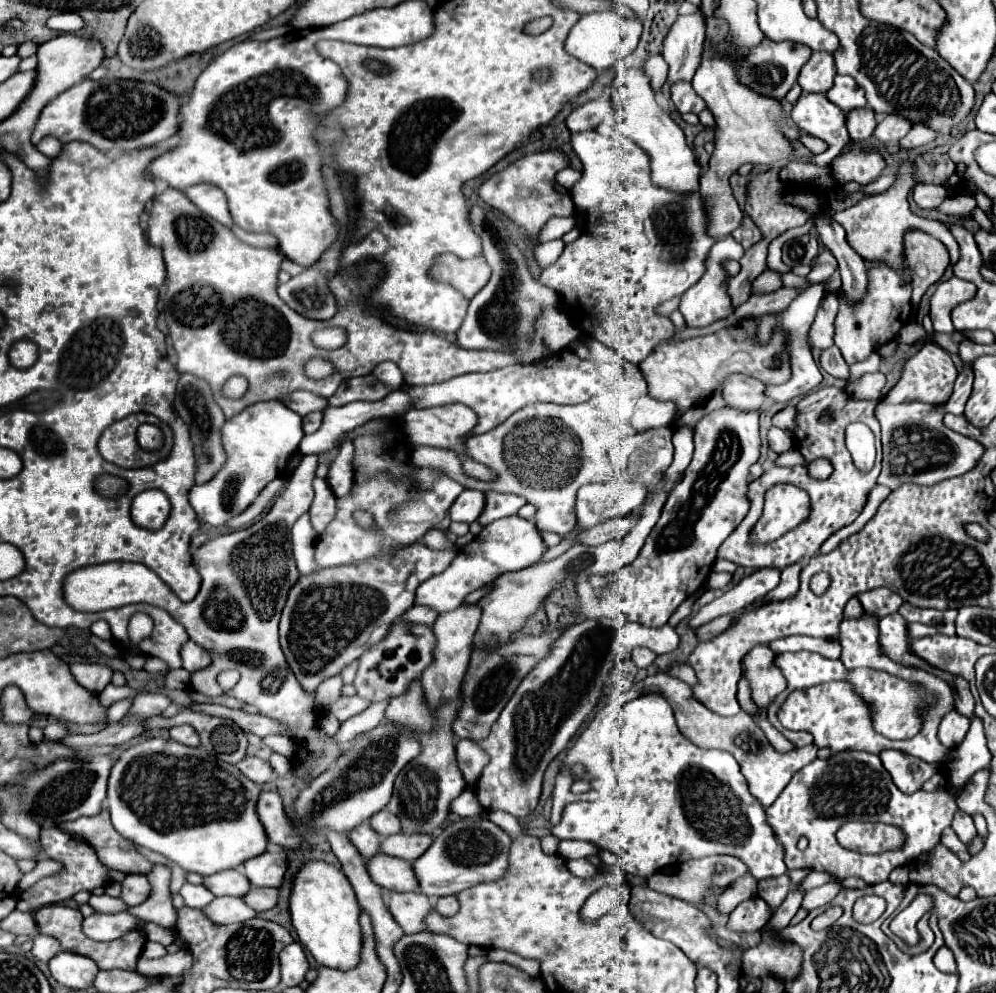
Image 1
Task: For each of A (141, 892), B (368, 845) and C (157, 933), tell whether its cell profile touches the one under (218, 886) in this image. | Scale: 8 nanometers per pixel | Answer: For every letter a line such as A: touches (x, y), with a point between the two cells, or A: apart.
A: apart
B: apart
C: apart

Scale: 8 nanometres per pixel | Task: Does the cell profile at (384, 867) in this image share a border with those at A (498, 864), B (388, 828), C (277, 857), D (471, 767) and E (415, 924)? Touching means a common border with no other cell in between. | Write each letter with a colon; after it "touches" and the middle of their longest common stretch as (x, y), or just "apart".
A: touches (416, 876)
B: apart
C: apart
D: apart
E: touches (404, 892)

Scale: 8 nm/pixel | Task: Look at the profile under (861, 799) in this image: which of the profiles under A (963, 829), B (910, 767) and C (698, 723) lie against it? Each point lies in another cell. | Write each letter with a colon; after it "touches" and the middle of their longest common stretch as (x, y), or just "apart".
A: touches (953, 817)
B: touches (892, 779)
C: touches (790, 780)

